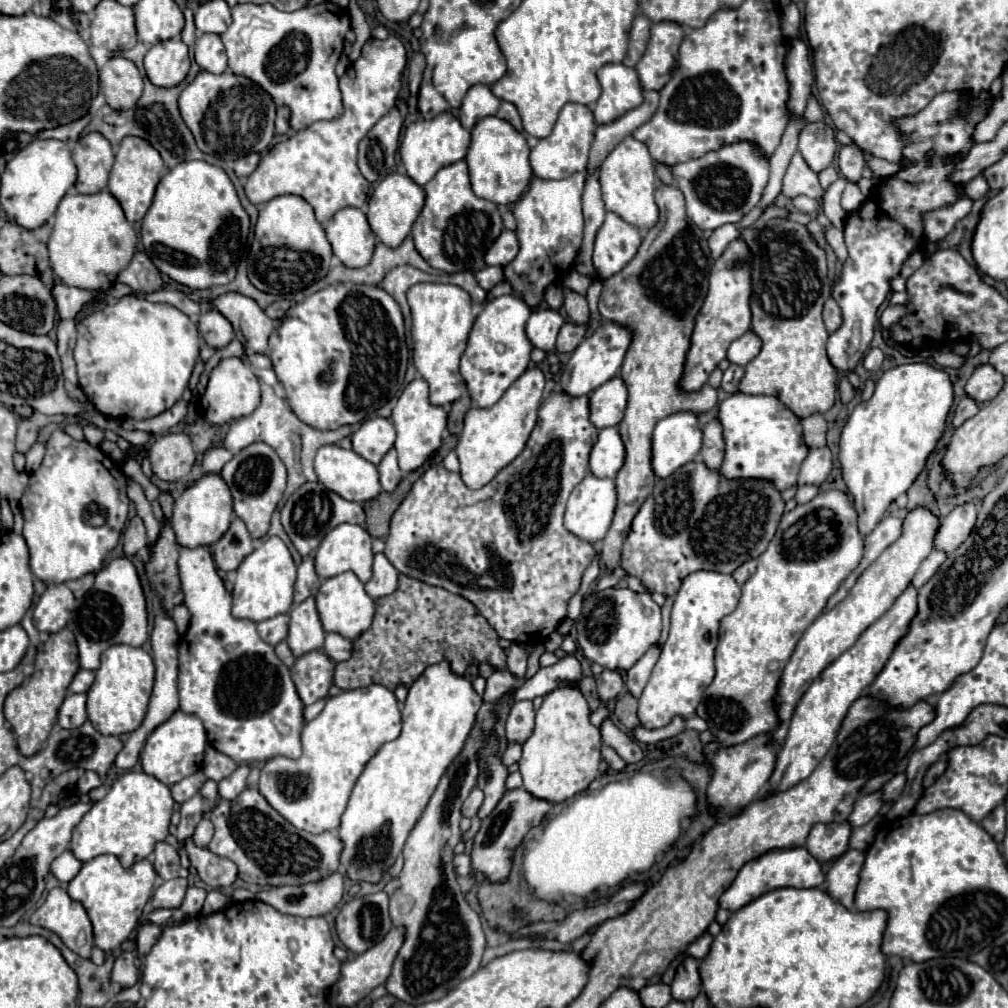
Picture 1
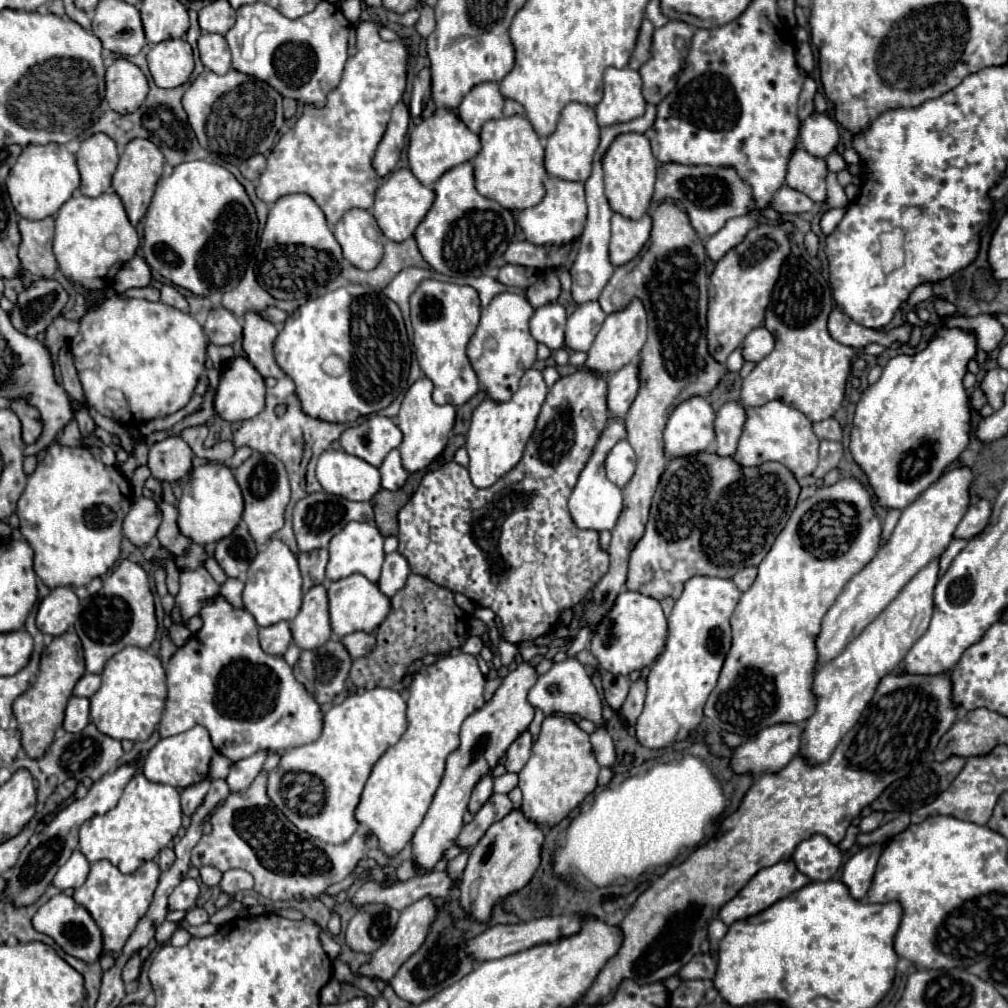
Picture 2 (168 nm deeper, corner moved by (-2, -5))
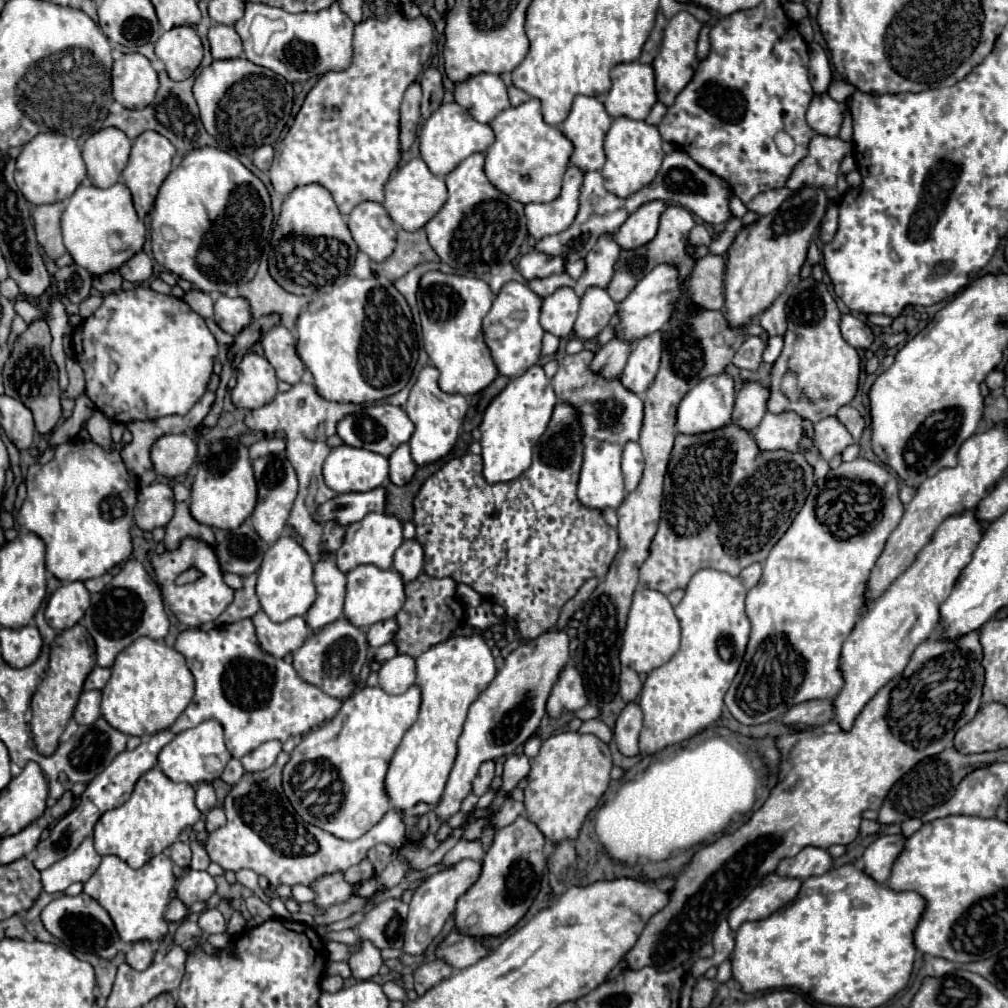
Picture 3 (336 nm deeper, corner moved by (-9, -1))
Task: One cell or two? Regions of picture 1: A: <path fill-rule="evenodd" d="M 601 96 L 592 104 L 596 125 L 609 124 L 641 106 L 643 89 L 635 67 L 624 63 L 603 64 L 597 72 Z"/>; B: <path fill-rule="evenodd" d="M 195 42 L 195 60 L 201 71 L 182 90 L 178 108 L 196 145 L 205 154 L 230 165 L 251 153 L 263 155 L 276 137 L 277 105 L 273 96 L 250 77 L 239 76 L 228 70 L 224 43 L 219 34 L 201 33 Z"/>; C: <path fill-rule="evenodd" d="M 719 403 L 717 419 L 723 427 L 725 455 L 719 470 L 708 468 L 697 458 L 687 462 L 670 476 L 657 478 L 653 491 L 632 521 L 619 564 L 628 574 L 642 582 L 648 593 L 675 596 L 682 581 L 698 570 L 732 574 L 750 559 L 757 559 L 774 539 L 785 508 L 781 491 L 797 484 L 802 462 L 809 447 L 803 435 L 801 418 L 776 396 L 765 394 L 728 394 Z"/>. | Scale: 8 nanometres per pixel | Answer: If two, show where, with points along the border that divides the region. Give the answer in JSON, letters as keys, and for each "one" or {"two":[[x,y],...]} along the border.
{"A":"one","B":{"two":[[201,70],[205,69],[213,73],[221,73],[227,70]]},"C":{"two":[[718,471],[729,478],[759,477],[769,479],[780,491]]}}

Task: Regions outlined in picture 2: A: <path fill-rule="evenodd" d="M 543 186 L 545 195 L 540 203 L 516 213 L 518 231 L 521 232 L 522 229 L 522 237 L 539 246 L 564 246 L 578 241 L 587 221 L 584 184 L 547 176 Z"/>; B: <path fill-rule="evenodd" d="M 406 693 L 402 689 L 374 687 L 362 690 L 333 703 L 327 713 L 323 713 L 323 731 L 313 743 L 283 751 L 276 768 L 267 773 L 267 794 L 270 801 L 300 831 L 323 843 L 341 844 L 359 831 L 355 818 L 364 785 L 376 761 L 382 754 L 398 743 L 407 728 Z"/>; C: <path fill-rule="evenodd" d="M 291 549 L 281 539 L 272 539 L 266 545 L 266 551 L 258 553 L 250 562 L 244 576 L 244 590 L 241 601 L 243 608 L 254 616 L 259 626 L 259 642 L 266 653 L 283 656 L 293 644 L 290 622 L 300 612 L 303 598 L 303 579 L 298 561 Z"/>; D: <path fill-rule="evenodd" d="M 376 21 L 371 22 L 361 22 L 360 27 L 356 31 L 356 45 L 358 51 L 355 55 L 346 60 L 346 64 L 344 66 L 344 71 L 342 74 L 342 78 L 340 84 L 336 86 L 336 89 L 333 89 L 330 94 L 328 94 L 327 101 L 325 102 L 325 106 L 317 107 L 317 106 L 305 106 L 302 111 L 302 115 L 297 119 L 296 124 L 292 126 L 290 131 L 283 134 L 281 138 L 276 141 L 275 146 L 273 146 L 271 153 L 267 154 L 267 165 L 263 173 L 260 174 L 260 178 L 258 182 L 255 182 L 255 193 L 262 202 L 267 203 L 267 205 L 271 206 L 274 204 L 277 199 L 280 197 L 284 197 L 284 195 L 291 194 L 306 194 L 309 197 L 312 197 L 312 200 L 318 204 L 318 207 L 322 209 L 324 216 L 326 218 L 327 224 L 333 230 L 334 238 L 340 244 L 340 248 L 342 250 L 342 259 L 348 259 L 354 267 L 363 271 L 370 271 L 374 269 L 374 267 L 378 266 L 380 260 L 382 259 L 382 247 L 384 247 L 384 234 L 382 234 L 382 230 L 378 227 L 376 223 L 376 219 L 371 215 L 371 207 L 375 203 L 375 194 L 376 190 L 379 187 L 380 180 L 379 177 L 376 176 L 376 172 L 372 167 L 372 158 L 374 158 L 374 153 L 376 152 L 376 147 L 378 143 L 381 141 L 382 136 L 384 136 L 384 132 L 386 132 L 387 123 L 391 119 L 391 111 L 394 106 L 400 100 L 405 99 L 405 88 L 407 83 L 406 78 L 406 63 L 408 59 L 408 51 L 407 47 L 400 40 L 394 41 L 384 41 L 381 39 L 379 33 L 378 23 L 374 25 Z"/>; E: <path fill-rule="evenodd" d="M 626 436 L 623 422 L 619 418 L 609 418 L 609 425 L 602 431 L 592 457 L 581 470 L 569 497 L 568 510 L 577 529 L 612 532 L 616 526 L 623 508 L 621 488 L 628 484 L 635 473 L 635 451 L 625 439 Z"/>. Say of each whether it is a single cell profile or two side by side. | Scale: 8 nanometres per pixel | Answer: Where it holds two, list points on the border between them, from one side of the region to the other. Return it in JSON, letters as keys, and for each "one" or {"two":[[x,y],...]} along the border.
{"A":"one","B":"one","C":{"two":[[289,622],[287,620],[279,620],[274,624],[259,628]]},"D":{"two":[[369,211],[364,208],[350,208],[333,225],[332,229]]},"E":{"two":[[624,439],[621,439],[606,454],[603,460],[605,476],[620,488]]}}

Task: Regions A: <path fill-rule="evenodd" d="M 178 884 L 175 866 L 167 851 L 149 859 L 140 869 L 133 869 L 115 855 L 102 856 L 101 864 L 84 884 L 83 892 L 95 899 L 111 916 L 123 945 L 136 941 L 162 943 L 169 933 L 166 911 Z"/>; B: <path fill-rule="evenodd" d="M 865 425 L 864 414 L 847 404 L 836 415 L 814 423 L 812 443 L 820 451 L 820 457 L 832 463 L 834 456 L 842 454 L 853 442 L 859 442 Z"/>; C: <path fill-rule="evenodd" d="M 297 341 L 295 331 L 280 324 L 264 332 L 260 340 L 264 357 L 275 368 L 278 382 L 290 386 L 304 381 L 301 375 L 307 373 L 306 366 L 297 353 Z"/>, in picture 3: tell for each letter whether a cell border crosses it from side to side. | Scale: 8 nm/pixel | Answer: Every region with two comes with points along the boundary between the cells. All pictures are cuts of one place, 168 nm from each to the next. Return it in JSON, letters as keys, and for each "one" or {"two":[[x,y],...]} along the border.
{"A":"one","B":{"two":[[836,415],[845,428],[854,441]]},"C":"one"}

